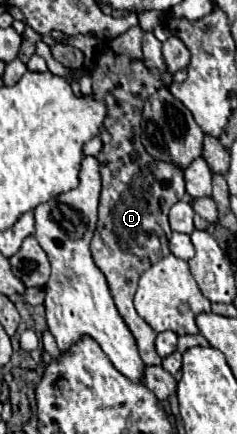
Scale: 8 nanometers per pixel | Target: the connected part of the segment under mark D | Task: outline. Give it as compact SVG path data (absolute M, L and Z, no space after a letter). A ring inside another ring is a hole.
M130 27L124 35L106 43L102 57L96 61L92 75L92 89L94 95L106 101L108 117L104 127L112 135L110 147L102 149L98 155L100 175L102 175L102 195L98 207L98 223L90 243L90 253L96 267L104 273L118 313L122 315L124 323L128 325L130 333L136 339L140 359L146 365L160 365L162 359L154 349L156 331L136 313L134 309L134 293L140 275L150 269L160 257L170 255L168 249L168 211L170 207L180 201L184 194L184 173L164 161L154 161L140 143L140 121L142 121L142 107L144 101L156 93L162 83L154 69L148 69L142 63L142 43L140 43L142 29Z

